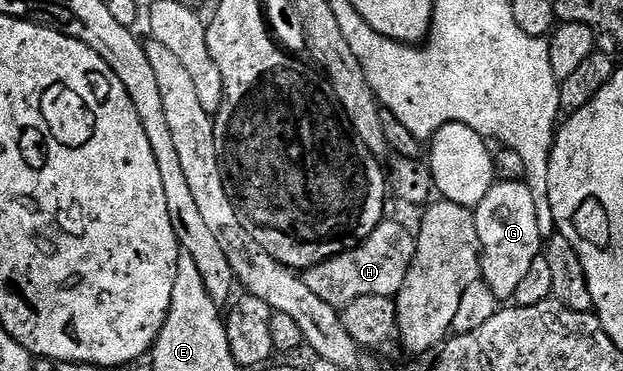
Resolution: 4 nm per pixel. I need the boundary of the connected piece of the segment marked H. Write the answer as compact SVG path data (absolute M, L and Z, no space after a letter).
M382 220L375 231L371 231L371 235L367 235L367 239L353 249L337 253L304 270L307 287L311 287L319 299L334 307L343 307L351 299L359 299L363 295L396 298L403 287L403 279L407 279L417 243L412 232L408 233L399 222L389 220Z

